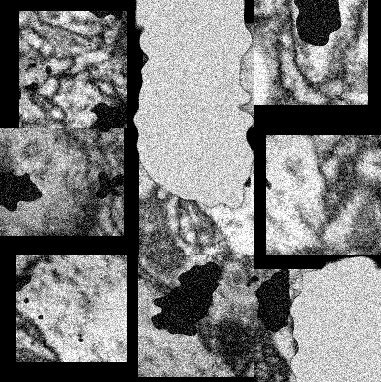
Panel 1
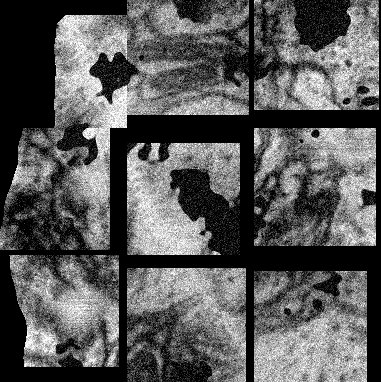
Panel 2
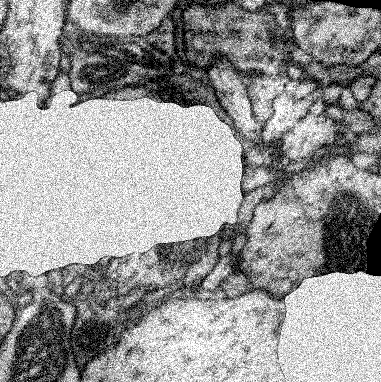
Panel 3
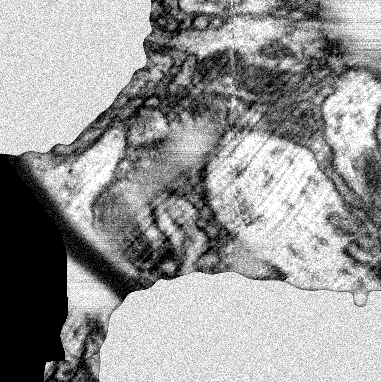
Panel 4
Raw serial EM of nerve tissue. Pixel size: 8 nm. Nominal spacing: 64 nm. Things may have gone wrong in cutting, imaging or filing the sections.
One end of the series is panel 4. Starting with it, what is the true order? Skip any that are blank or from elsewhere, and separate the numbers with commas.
4, 2, 3, 1

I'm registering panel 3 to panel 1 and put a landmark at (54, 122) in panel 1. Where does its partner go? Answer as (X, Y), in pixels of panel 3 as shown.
(323, 157)

